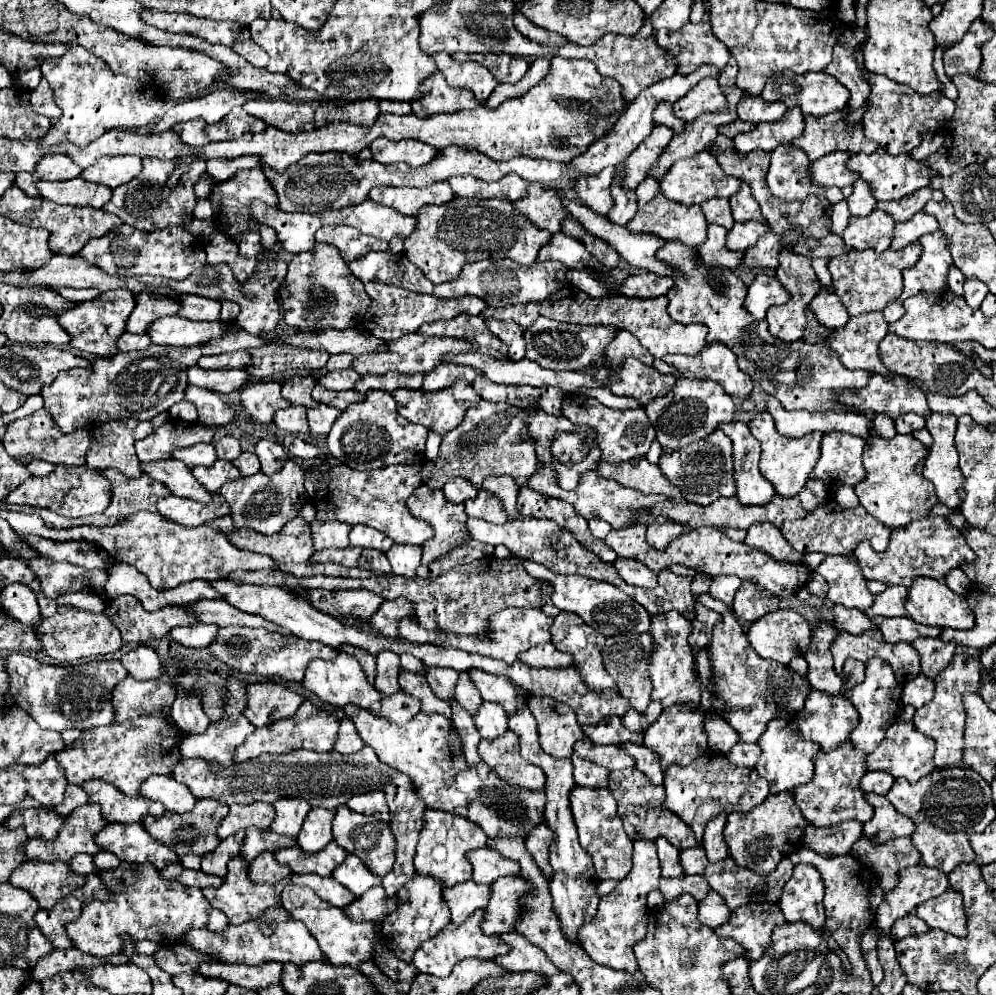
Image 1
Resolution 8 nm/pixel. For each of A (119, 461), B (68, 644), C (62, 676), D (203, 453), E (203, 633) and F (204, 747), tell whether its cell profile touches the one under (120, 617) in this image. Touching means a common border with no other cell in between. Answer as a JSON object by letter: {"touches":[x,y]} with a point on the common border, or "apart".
{"A":"apart","B":{"touches":[115,627]},"C":"apart","D":"apart","E":{"touches":[179,626]},"F":"apart"}

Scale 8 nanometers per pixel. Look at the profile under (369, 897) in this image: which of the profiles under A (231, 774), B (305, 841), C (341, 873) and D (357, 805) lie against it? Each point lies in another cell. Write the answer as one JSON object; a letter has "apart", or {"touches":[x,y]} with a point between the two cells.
{"A":{"touches":[385,891]},"B":"apart","C":{"touches":[367,889]},"D":"apart"}

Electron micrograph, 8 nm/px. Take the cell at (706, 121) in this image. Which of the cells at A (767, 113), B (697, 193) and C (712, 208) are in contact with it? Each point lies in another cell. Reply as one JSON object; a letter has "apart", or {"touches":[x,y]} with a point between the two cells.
{"A":{"touches":[737,103]},"B":{"touches":[694,155]},"C":"apart"}

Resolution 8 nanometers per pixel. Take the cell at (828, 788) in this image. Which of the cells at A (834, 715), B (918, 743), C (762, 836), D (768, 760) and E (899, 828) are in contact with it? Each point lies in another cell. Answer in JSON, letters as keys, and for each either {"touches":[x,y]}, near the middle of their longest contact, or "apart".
{"A":{"touches":[833,749]},"B":{"touches":[865,763]},"C":{"touches":[798,808]},"D":{"touches":[813,772]},"E":{"touches":[872,807]}}

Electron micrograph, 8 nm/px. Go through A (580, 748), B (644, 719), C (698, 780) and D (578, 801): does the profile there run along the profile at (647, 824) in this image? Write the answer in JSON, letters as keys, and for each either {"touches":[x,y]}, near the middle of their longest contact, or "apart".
{"A":{"touches":[621,769]},"B":"apart","C":{"touches":[675,813]},"D":{"touches":[618,814]}}

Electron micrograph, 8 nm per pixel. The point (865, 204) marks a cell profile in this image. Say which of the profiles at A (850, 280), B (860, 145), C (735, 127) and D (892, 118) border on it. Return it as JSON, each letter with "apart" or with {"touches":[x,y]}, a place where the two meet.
{"A":"apart","B":"apart","C":"apart","D":"apart"}

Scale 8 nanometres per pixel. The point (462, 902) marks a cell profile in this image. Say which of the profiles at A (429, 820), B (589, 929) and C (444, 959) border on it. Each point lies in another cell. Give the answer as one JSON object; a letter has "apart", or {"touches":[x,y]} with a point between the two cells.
{"A":{"touches":[455,885]},"B":"apart","C":{"touches":[465,919]}}

